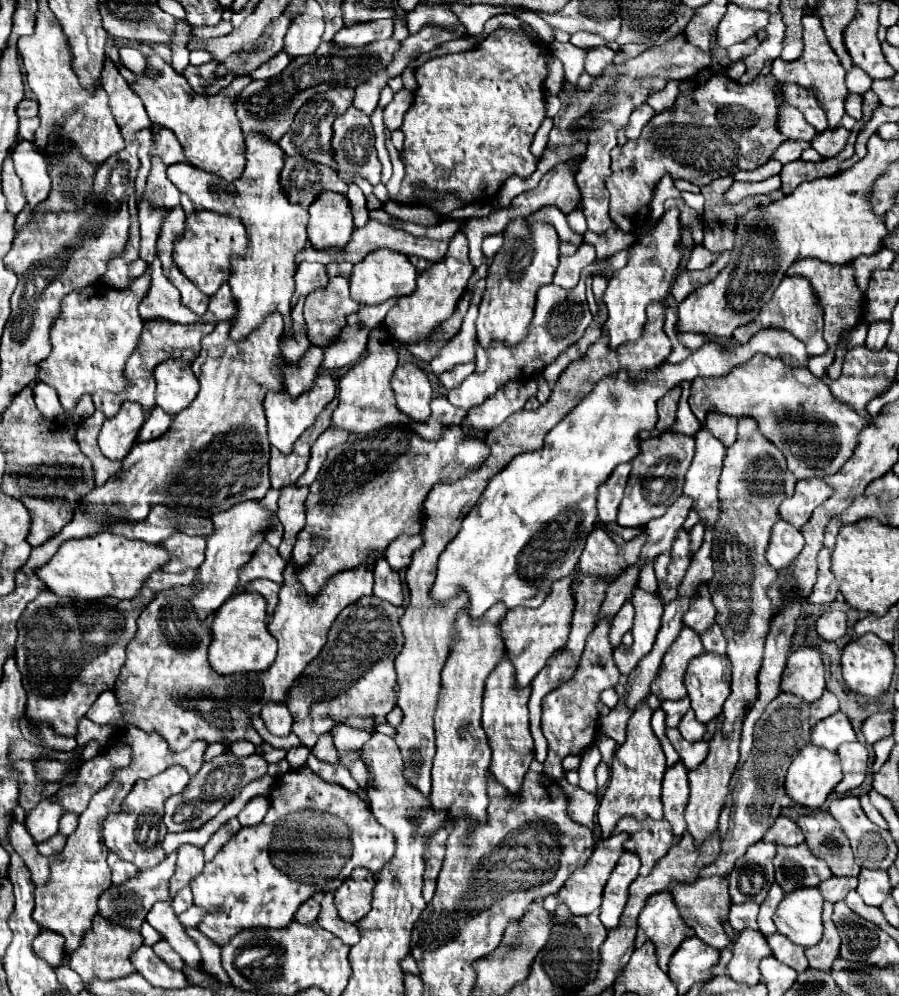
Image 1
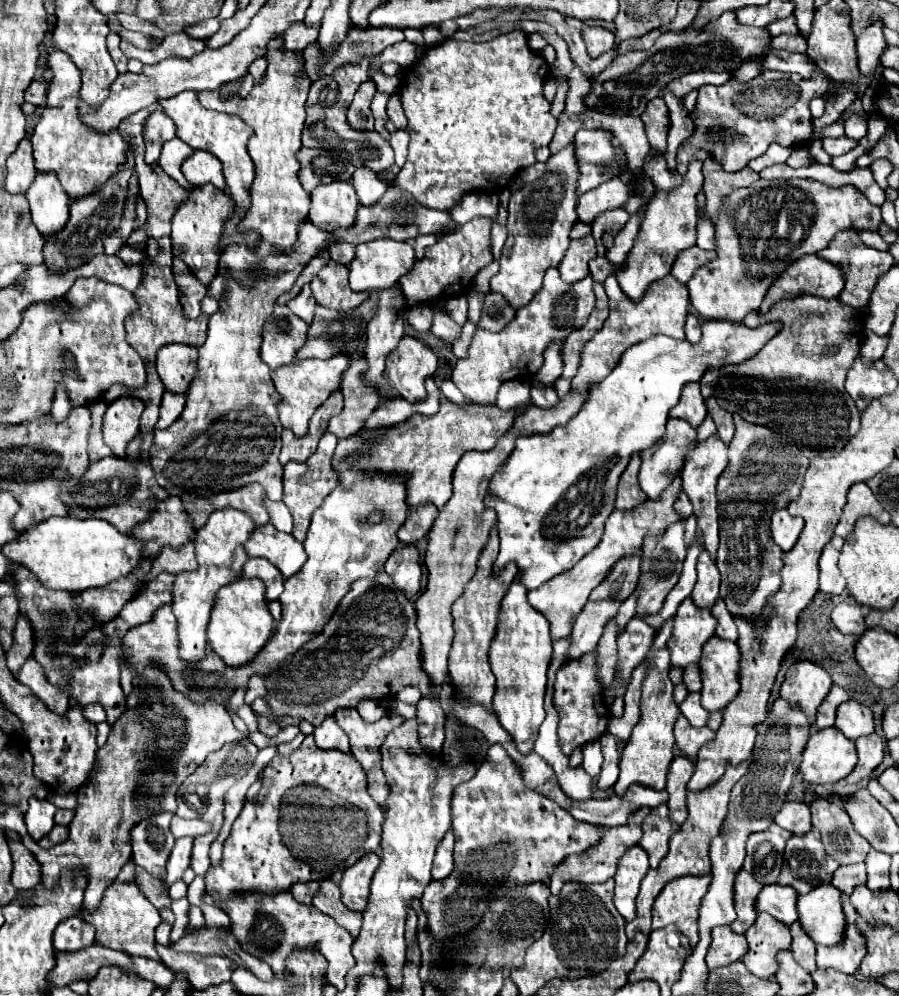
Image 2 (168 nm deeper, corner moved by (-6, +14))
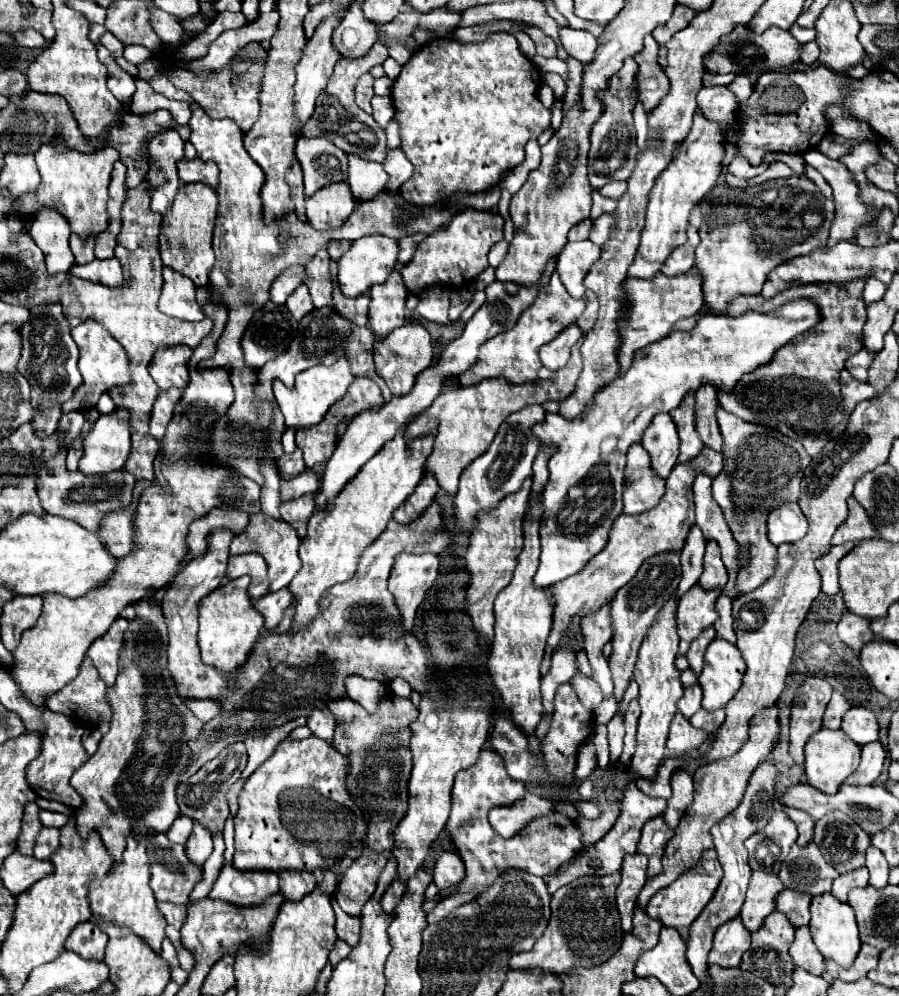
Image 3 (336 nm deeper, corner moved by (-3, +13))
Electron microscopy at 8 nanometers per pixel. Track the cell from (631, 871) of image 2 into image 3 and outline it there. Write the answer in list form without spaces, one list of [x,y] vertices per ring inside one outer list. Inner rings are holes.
[[[641,853],[625,855],[621,867],[621,883],[617,887],[617,909],[621,915],[623,931],[631,931],[631,919],[635,909],[635,899],[647,879],[647,859]]]

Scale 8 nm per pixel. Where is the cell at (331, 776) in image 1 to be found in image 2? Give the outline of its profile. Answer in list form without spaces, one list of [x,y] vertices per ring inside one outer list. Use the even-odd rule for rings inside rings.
[[[332,714],[314,728],[314,738],[318,746],[324,746],[324,750],[344,750],[346,754],[350,754],[348,736],[336,724],[336,718]]]

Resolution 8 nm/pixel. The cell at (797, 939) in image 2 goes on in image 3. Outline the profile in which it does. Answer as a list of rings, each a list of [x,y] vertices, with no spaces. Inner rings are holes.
[[[801,927],[795,931],[795,941],[791,943],[791,959],[797,967],[805,969],[811,975],[821,975],[821,971],[825,969],[823,955],[817,951],[809,935],[809,927]]]

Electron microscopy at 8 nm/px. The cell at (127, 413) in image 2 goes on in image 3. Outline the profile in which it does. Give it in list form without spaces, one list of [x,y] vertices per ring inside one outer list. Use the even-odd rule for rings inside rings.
[[[115,409],[97,419],[83,441],[85,453],[79,471],[85,475],[103,475],[121,469],[131,455],[129,411]]]

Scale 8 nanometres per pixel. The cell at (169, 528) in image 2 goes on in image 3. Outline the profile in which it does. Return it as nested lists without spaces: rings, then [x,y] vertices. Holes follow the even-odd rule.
[[[133,503],[133,509],[119,509],[119,511],[109,513],[99,529],[101,539],[105,539],[107,549],[117,559],[121,559],[133,551],[133,545],[135,545],[133,521],[135,521],[135,503]]]

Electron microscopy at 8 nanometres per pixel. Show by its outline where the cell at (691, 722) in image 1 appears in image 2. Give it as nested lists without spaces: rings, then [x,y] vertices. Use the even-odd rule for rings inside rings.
[[[690,692],[686,696],[686,700],[680,704],[680,710],[682,714],[688,718],[688,722],[696,728],[702,728],[706,726],[706,720],[708,720],[708,712],[702,708],[700,704],[700,694],[698,692]]]

